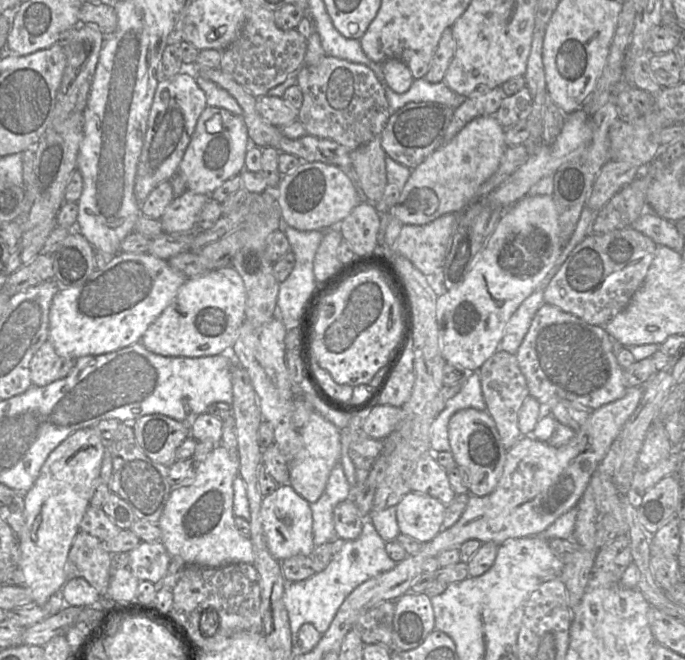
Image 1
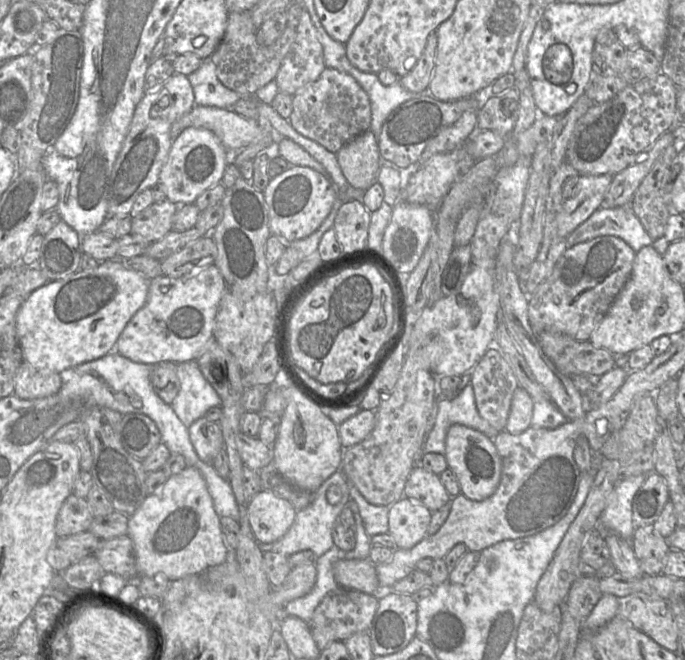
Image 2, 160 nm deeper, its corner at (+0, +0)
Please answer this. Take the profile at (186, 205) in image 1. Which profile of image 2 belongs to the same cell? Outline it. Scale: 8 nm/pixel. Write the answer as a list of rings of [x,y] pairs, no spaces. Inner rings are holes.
[[[169,200],[153,203],[131,219],[133,236],[141,236],[147,242],[156,242],[171,231],[172,217],[178,206]]]

